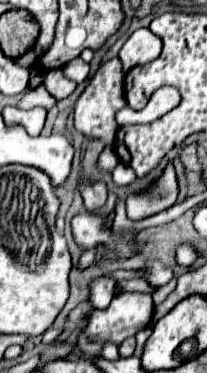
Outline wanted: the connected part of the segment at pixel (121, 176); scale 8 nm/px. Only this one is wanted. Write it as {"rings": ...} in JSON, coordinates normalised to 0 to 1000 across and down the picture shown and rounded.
{"rings":[[[570,440],[570,450],[541,456],[541,483],[551,483],[560,499],[618,499],[657,477],[647,456],[628,445],[609,445],[609,440]]]}

